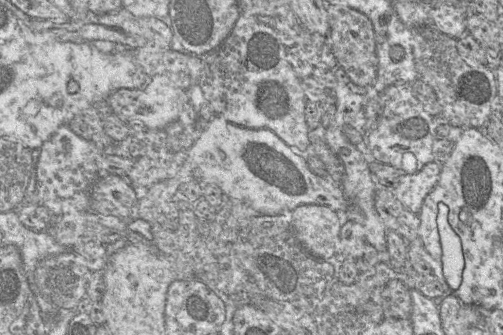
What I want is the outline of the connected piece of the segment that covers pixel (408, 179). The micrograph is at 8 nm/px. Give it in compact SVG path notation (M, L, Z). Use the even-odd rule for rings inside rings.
M432 162L415 174L401 174L393 193L408 211L418 215L424 199L437 184L440 172L441 164Z

